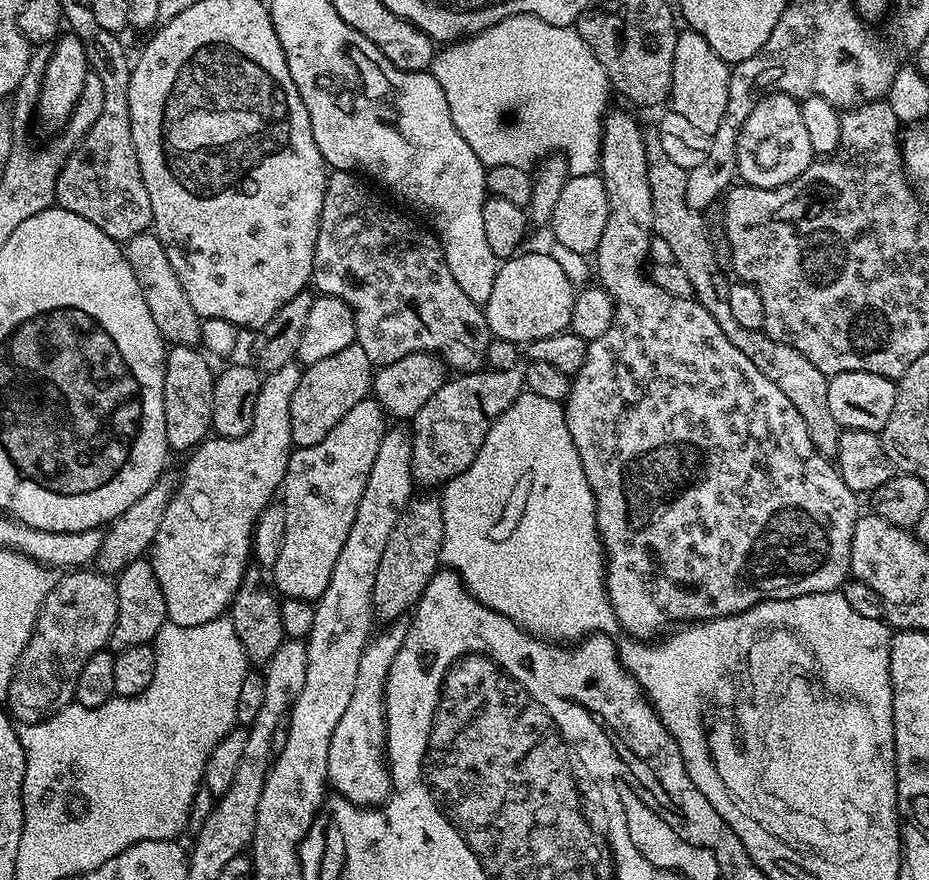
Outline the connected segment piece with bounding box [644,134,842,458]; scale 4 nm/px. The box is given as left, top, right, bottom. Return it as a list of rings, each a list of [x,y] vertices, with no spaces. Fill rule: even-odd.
[[[645,135],[644,145],[648,147],[653,233],[661,236],[670,245],[670,250],[674,250],[675,264],[686,270],[690,286],[694,286],[694,299],[708,311],[714,322],[718,322],[718,326],[722,326],[722,334],[726,334],[731,344],[738,346],[738,350],[742,350],[742,354],[746,354],[746,358],[750,358],[750,362],[754,362],[754,366],[758,366],[758,370],[762,370],[762,374],[766,374],[766,378],[770,378],[770,382],[774,382],[774,386],[778,386],[778,390],[782,390],[790,402],[794,402],[798,414],[802,414],[802,422],[806,422],[810,442],[814,442],[816,449],[824,456],[835,457],[842,429],[838,422],[834,422],[834,414],[830,414],[829,377],[818,370],[818,366],[814,366],[806,354],[798,354],[794,346],[786,346],[786,342],[778,342],[762,330],[746,330],[746,326],[741,326],[735,320],[725,289],[716,288],[716,280],[722,279],[724,272],[720,269],[720,260],[712,245],[713,233],[709,232],[701,209],[692,208],[686,198],[687,171],[670,162],[666,150],[662,150],[659,135]]]

